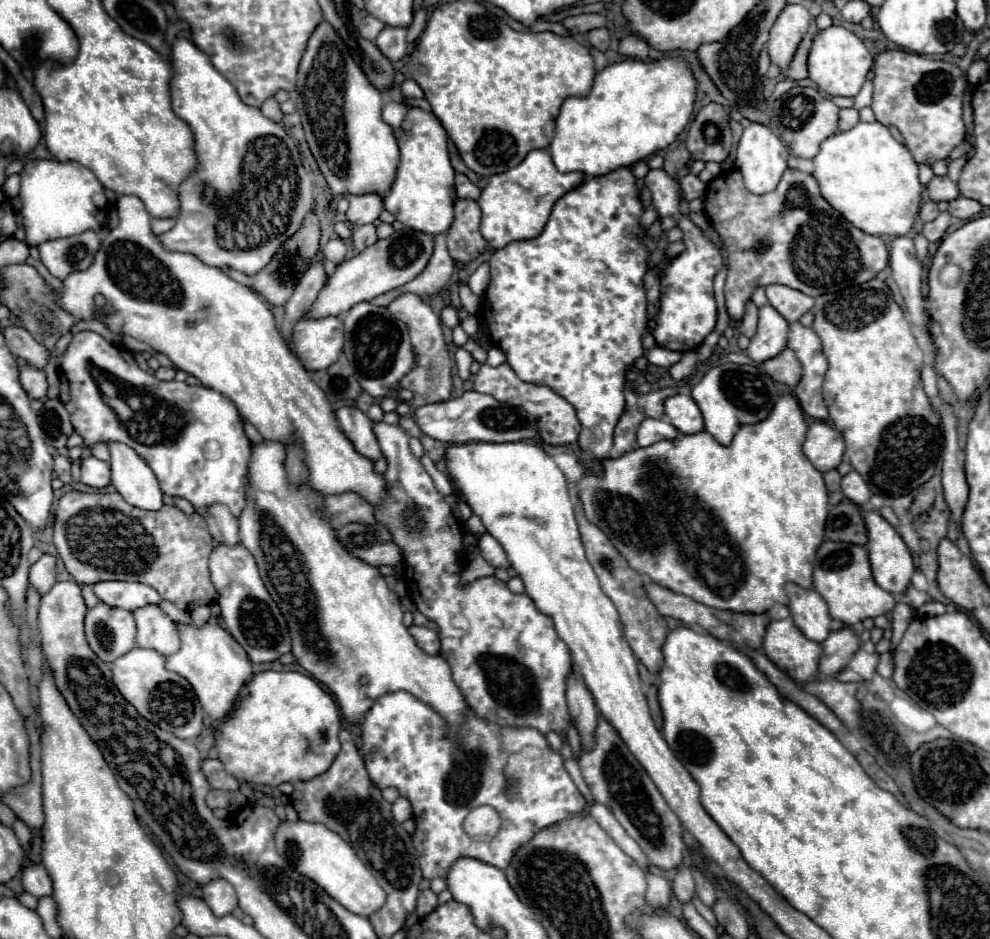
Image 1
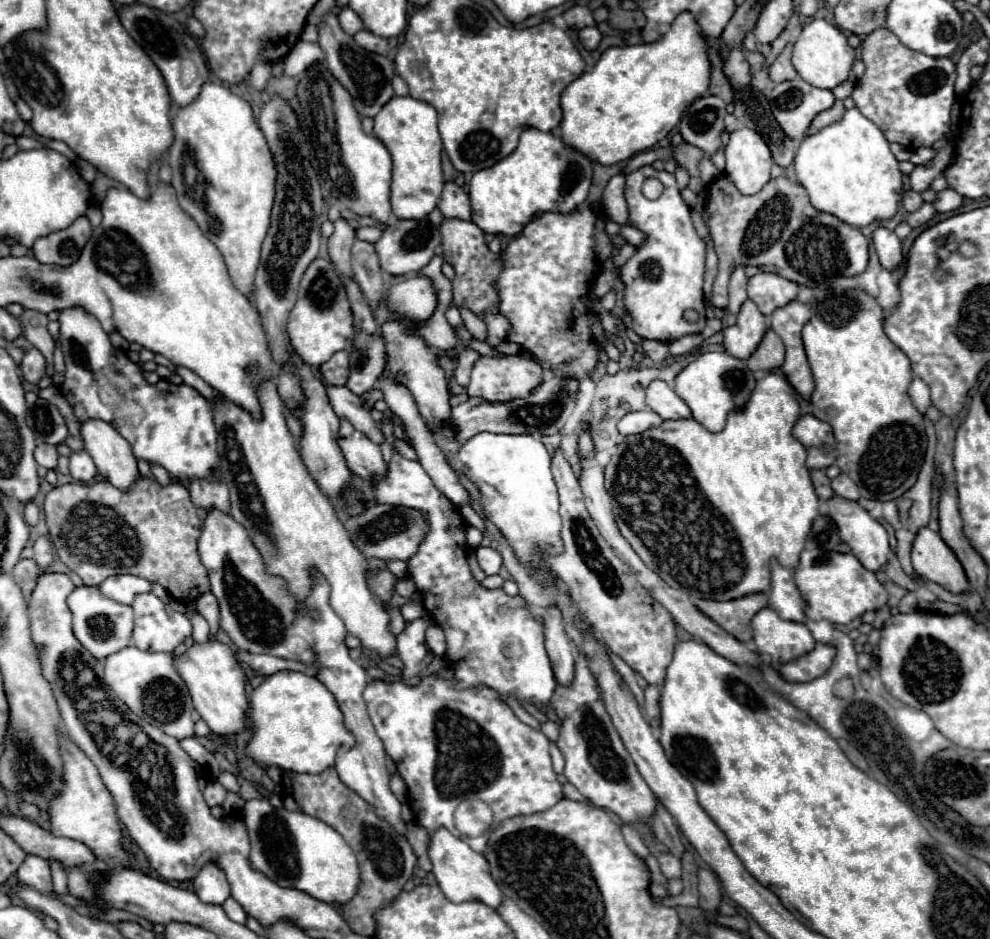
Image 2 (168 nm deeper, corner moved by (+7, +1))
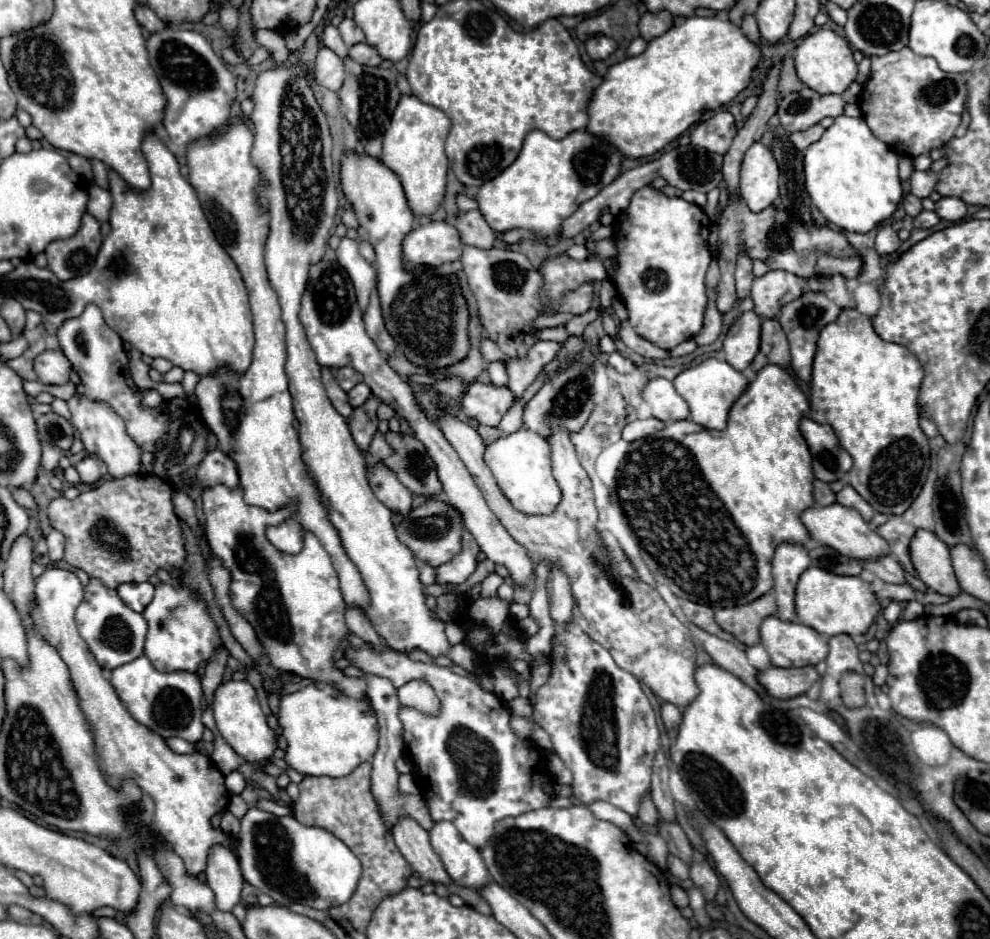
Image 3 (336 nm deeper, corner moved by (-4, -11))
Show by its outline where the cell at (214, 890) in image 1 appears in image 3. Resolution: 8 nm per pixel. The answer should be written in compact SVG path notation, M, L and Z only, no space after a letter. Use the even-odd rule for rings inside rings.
M212 847L206 867L206 885L214 891L218 911L232 911L240 901L242 873L238 857L226 847Z

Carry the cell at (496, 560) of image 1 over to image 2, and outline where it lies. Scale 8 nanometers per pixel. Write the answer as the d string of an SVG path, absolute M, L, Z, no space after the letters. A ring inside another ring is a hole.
M479 547L477 551L475 551L475 555L477 555L477 561L479 561L479 567L481 567L481 571L485 573L485 575L495 575L495 573L499 573L499 569L501 569L501 555L499 555L499 551L495 551L495 549L491 549L491 547Z

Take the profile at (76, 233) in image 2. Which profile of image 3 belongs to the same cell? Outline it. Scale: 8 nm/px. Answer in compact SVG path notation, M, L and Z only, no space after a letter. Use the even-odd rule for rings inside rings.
M92 215L82 217L82 227L70 239L54 241L46 247L48 269L58 275L58 279L68 281L78 275L86 275L96 259L102 245L100 223Z

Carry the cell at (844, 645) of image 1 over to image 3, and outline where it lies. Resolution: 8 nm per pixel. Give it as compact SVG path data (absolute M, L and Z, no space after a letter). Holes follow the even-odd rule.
M812 665L800 669L770 667L766 671L760 671L758 681L766 687L766 691L772 697L790 699L790 697L804 695L816 681L820 681L820 675Z

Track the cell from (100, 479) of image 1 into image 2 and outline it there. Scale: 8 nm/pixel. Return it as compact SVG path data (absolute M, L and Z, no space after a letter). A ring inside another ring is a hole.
M75 451L69 457L69 469L71 469L73 479L77 481L91 481L97 473L97 467L87 451Z

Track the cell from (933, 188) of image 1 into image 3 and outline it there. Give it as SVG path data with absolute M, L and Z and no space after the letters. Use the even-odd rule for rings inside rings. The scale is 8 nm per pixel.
M914 171L910 177L910 185L912 185L912 193L918 195L920 199L928 197L938 183L938 173L934 171Z

